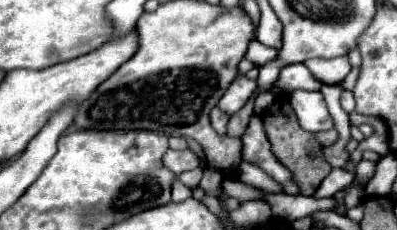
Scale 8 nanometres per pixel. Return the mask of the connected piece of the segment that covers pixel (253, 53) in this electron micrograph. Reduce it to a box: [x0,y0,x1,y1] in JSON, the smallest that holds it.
[246,39,278,67]

